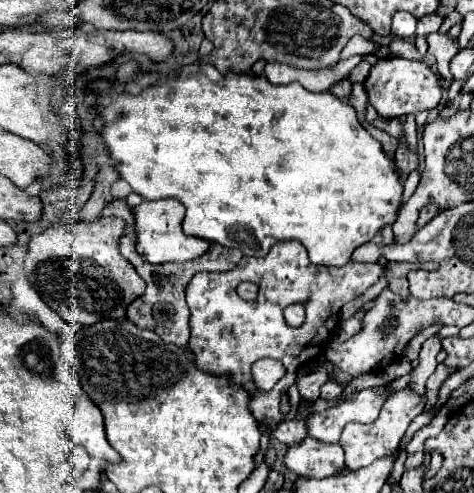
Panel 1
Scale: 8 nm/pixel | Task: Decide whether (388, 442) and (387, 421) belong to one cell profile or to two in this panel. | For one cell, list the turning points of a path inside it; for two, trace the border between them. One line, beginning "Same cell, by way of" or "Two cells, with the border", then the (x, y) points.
Same cell, by way of (387, 432)

